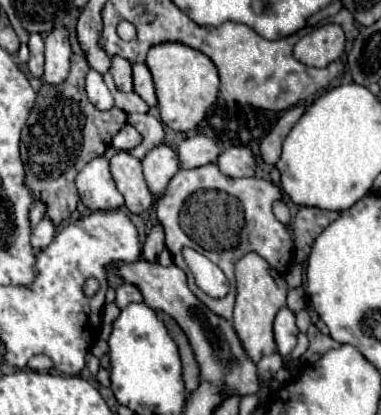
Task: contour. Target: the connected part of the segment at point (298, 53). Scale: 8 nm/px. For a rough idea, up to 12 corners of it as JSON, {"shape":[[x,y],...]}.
{"shape":[[330,23],[304,35],[294,57],[328,67],[344,53],[342,27]]}

